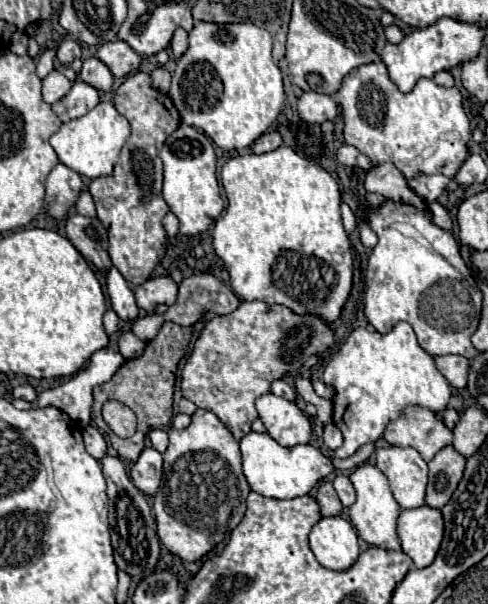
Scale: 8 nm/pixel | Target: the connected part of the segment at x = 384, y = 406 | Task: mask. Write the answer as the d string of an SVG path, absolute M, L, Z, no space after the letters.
M398 322L384 336L372 328L356 328L332 356L322 378L336 392L332 400L332 420L344 436L344 444L336 450L336 458L348 458L360 446L378 442L386 426L394 422L404 408L420 406L442 412L452 396L446 378L438 372L434 358L422 350L408 322Z

